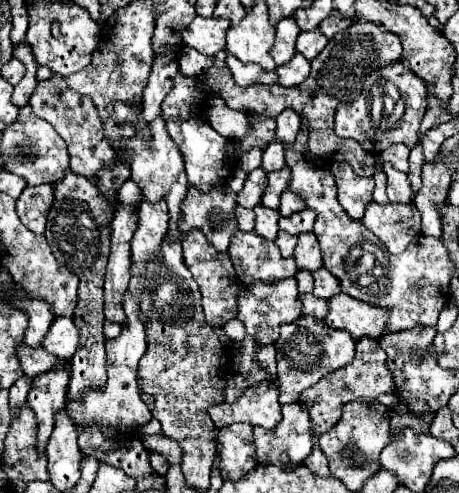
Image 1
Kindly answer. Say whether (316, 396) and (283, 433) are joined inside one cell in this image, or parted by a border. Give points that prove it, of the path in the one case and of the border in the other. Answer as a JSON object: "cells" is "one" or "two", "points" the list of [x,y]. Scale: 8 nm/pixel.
{"cells":"two","points":[[298,402],[299,405],[309,410],[312,423],[310,432],[313,448],[311,454],[303,461],[302,465]]}

